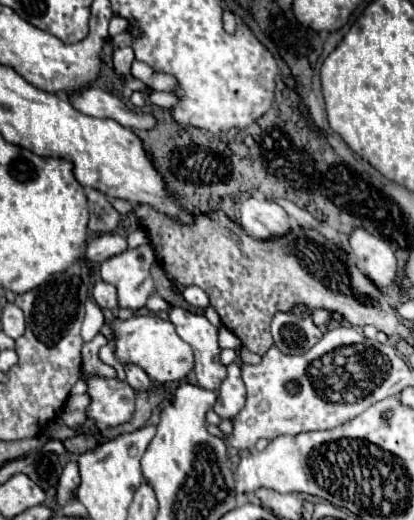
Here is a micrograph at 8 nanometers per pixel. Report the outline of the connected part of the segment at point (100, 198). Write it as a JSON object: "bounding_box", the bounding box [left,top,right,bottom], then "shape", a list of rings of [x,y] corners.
{"bounding_box":[87,187,119,233],"shape":[[[87,187],[87,201],[89,201],[89,229],[93,233],[111,233],[119,225],[119,213],[115,211],[111,199],[107,199],[97,189]]]}

